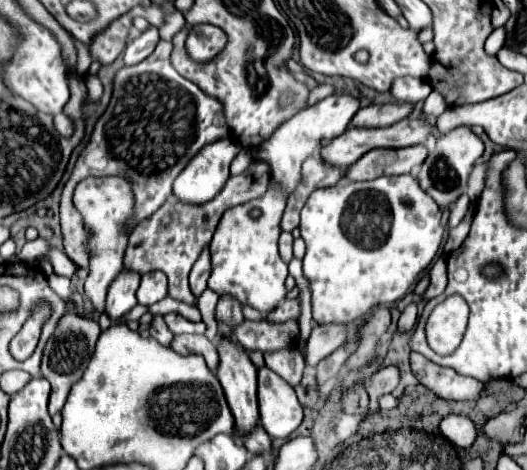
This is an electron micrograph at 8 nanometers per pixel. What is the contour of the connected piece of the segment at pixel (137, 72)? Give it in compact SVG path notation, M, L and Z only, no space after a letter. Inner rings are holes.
M159 41L157 49L141 63L133 67L123 67L115 75L113 99L107 111L95 125L89 145L85 153L101 151L103 163L99 169L91 169L87 163L77 163L73 169L73 177L63 187L61 195L61 231L63 231L63 251L67 257L83 269L89 269L89 261L93 257L93 249L89 247L91 233L85 229L81 213L77 213L73 205L73 191L81 179L87 175L103 177L103 175L119 175L129 179L133 185L135 211L125 223L125 231L131 233L139 221L151 217L171 195L171 185L175 177L185 169L189 159L193 159L199 149L211 145L219 139L229 137L229 127L225 121L225 113L221 101L217 97L209 97L203 93L193 81L181 77L171 65L173 45L169 41Z

